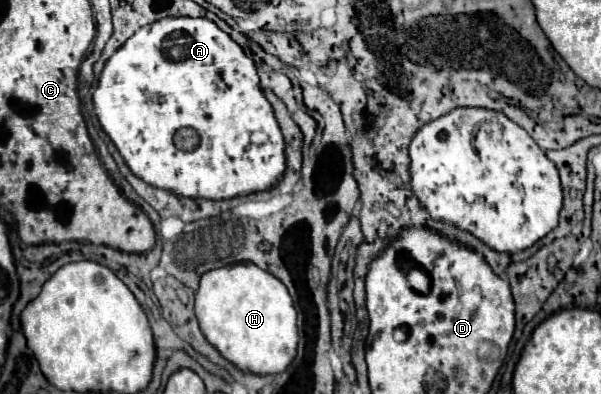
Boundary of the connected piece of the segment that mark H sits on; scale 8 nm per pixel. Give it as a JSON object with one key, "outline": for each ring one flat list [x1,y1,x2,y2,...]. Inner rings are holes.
{"outline":[[250,261,204,273,196,291,194,311,204,337,244,371,258,375,280,373,296,355,298,329,292,297,278,277]]}

